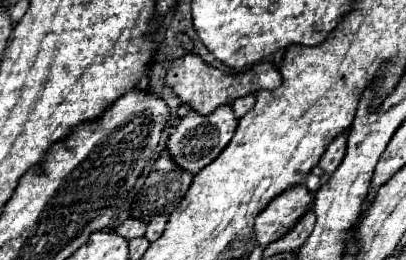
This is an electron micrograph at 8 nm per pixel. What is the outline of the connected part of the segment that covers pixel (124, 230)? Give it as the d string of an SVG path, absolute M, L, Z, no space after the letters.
M129 217L129 219L125 219L115 231L117 231L121 237L125 237L125 239L129 241L129 239L135 239L135 237L145 235L145 227L147 227L145 223L141 223L141 221Z

